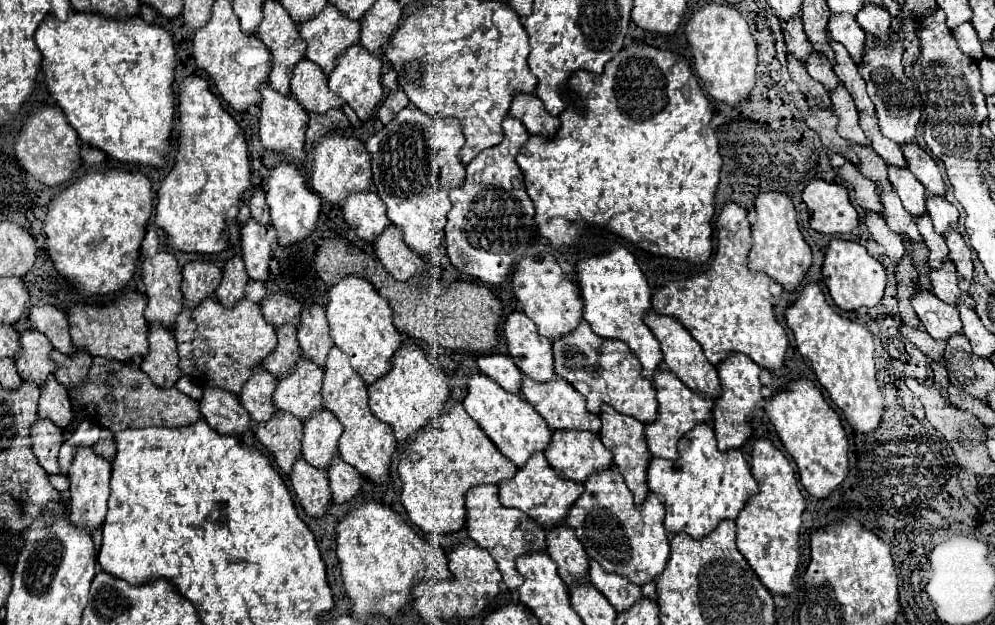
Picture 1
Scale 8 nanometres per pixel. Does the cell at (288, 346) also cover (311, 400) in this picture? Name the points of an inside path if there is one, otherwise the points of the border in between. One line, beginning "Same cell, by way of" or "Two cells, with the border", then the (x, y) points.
Two cells, with the border (276, 380), (282, 380), (284, 377), (290, 376), (291, 372), (295, 369), (295, 366), (297, 365), (297, 360), (300, 360), (302, 357)

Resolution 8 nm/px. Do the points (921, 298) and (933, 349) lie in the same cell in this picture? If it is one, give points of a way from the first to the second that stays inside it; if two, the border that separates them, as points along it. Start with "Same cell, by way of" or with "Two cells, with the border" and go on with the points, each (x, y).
Two cells, with the border (922, 328), (924, 328), (929, 333), (929, 336), (946, 341)

